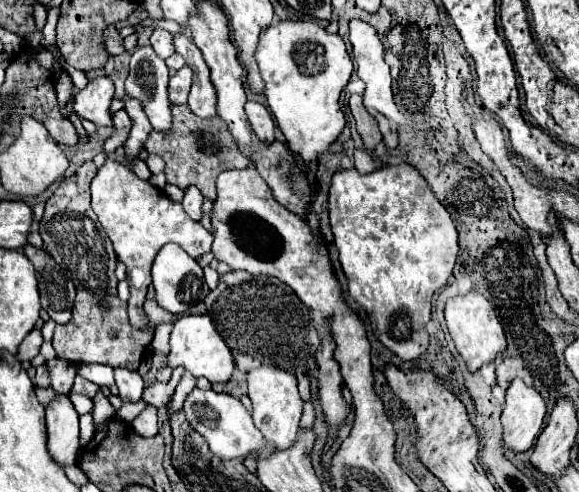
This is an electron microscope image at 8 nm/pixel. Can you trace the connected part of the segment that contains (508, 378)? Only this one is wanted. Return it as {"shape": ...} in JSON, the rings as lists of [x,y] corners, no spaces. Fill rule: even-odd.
{"shape":[[[504,358],[496,366],[496,378],[498,378],[498,386],[502,390],[506,390],[514,378],[522,378],[526,384],[532,384],[532,376],[524,368],[524,364],[522,364],[520,358]]]}

